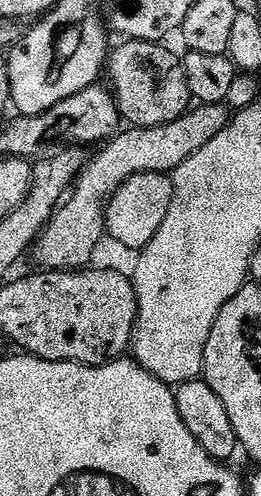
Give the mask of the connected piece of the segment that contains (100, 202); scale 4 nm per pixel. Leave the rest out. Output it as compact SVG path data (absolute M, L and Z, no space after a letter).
M196 105L188 110L185 115L178 117L178 121L170 121L166 125L157 127L133 127L121 130L112 136L99 148L97 155L93 154L84 168L80 170L80 176L72 184L66 198L57 207L52 215L52 219L44 226L34 246L31 248L31 258L36 258L37 268L46 271L74 271L84 269L89 266L92 254L96 251L96 246L100 243L100 238L105 238L104 214L108 208L108 203L114 197L116 190L120 188L130 177L138 173L158 173L163 175L171 173L186 161L186 157L194 157L198 149L203 149L213 137L218 137L222 129L231 121L233 112L227 111L224 105Z

